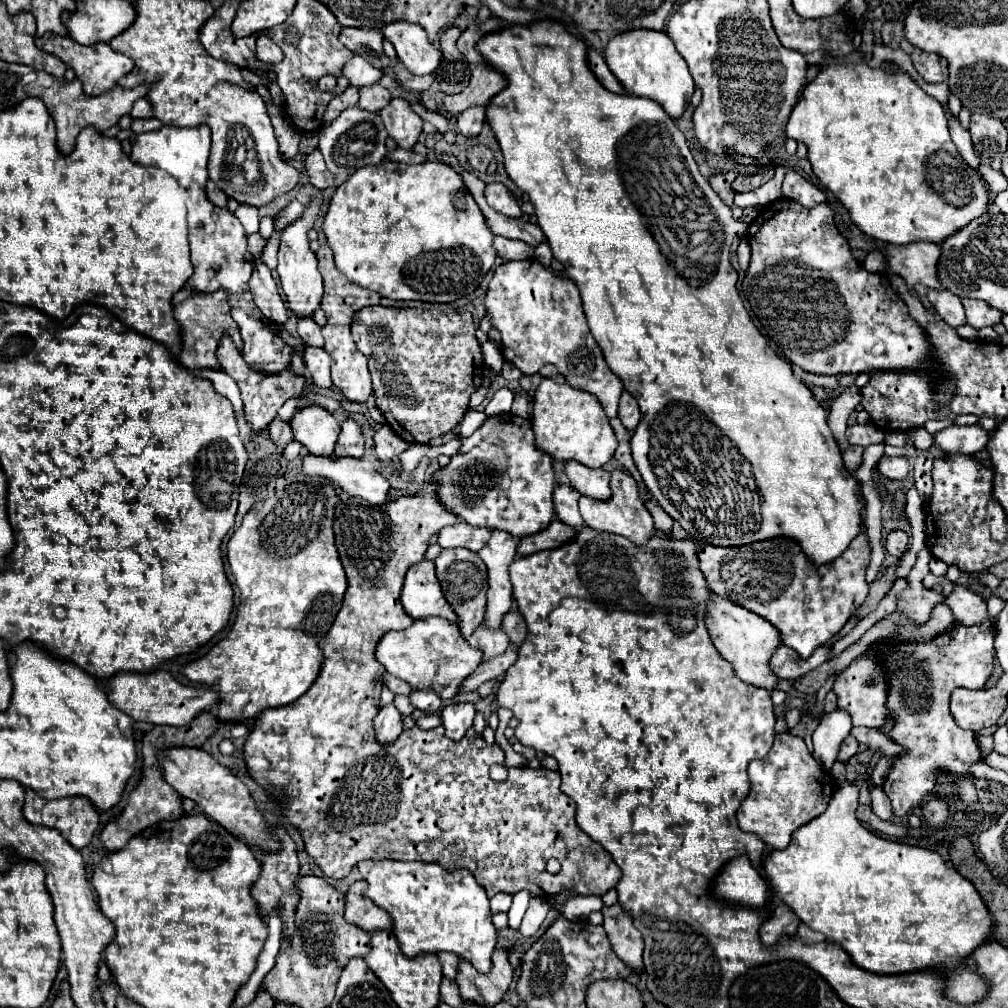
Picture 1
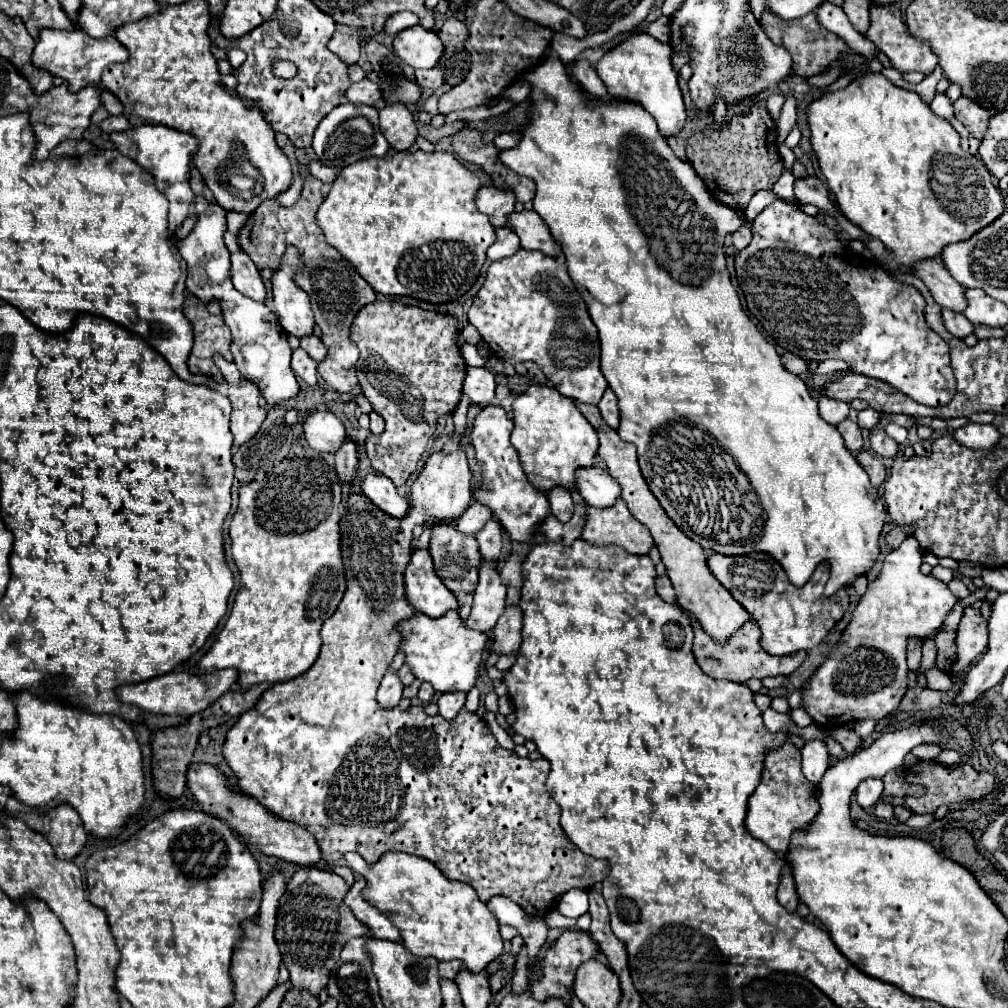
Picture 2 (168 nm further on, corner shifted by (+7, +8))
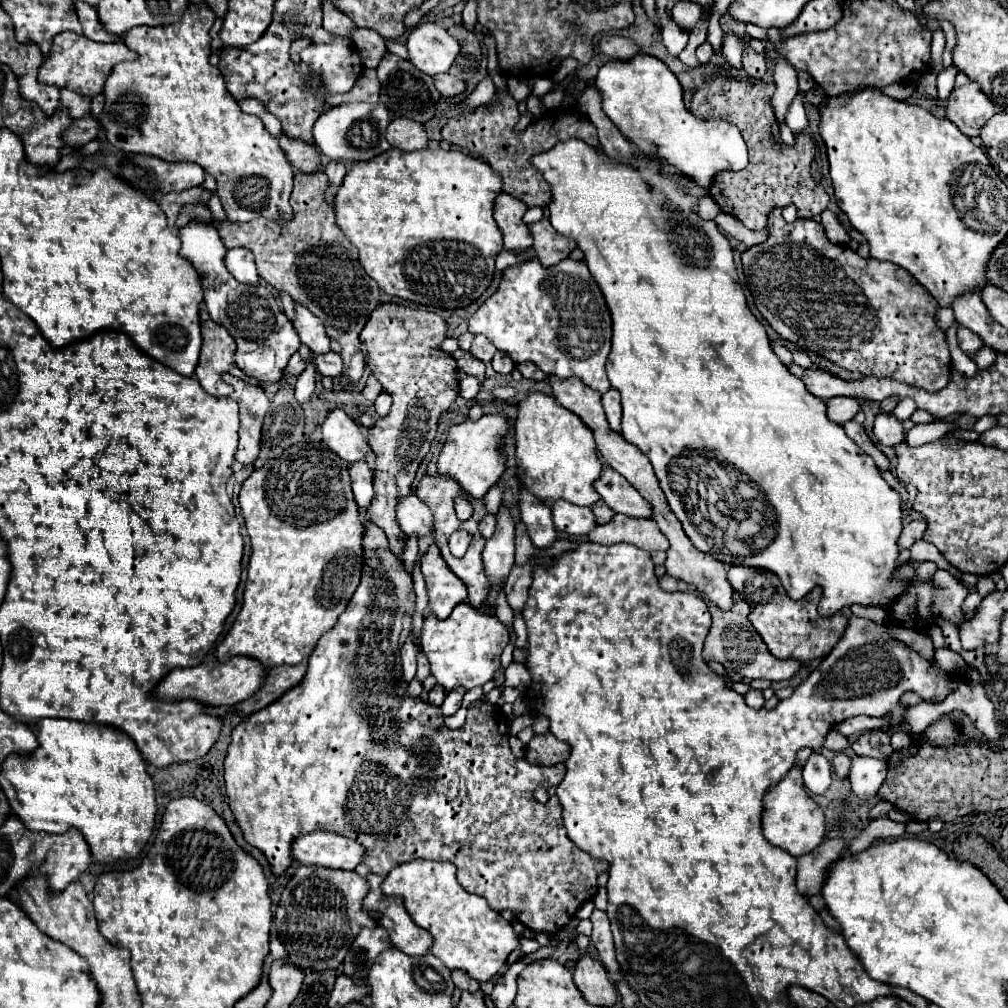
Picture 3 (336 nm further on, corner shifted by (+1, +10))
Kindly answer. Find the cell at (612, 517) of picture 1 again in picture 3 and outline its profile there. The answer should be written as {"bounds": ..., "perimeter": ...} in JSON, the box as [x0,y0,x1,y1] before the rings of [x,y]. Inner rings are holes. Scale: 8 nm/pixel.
{"bounds":[588,514,668,552],"perimeter":[[[614,514],[610,522],[604,526],[596,526],[588,534],[590,542],[610,546],[618,542],[628,542],[638,546],[640,550],[646,552],[658,552],[658,550],[668,550],[668,542],[664,534],[658,530],[658,526],[648,520],[648,518],[632,518],[626,514]]]}

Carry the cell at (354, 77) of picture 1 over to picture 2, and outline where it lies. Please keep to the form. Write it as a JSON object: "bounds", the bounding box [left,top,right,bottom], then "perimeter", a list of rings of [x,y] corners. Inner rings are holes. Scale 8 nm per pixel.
{"bounds":[328,30,360,66],"perimeter":[[[336,30],[332,34],[332,40],[328,40],[328,48],[350,66],[350,64],[356,64],[360,56],[360,38],[356,38],[348,30]]]}

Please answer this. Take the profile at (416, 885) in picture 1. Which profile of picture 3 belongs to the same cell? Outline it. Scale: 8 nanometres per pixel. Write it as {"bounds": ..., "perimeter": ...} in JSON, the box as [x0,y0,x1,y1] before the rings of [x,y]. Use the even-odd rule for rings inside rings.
{"bounds":[382,860,518,982],"perimeter":[[[410,860],[394,866],[382,882],[386,896],[402,896],[414,922],[434,936],[430,952],[450,970],[466,970],[478,982],[486,982],[500,972],[508,954],[518,948],[518,934],[500,912],[492,910],[484,898],[462,890],[456,882],[456,866],[432,860]]]}

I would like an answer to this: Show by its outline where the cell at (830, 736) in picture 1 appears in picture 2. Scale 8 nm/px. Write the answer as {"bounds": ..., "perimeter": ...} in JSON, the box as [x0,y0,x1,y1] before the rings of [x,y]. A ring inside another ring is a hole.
{"bounds":[802,740,828,786],"perimeter":[[[820,740],[808,742],[802,748],[802,772],[804,772],[804,776],[810,780],[810,784],[818,786],[826,768],[828,768],[826,744]]]}

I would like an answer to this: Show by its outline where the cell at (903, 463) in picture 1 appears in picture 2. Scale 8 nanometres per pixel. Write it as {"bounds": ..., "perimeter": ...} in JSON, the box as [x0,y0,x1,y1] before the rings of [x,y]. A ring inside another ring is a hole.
{"bounds":[870,428,898,458],"perimeter":[[[872,428],[870,430],[870,444],[872,444],[872,450],[884,458],[894,458],[898,454],[898,444],[896,440],[892,440],[884,428]]]}

